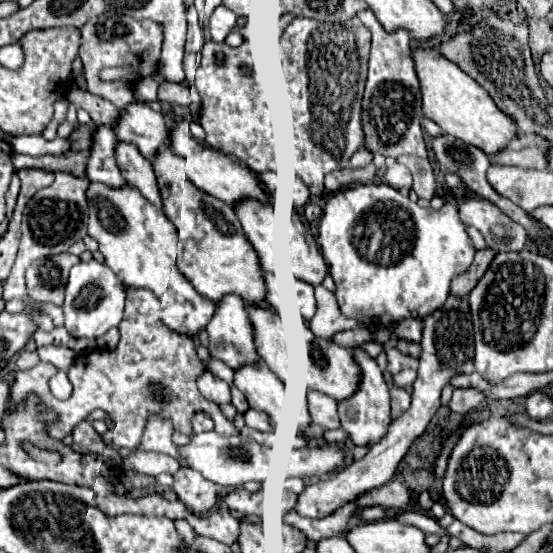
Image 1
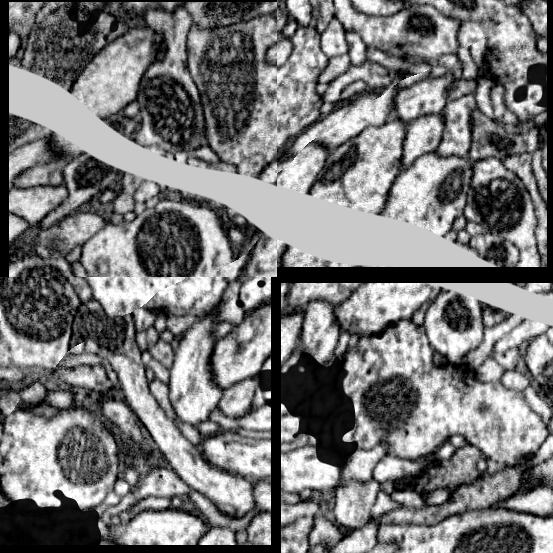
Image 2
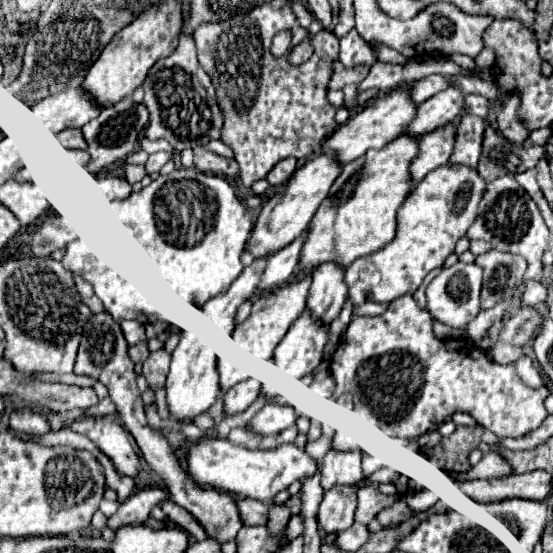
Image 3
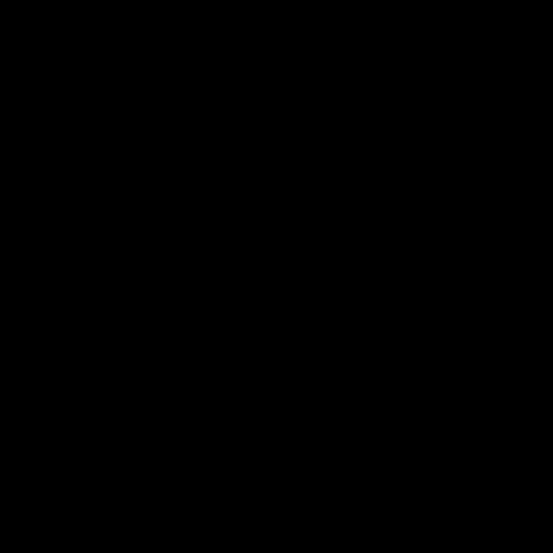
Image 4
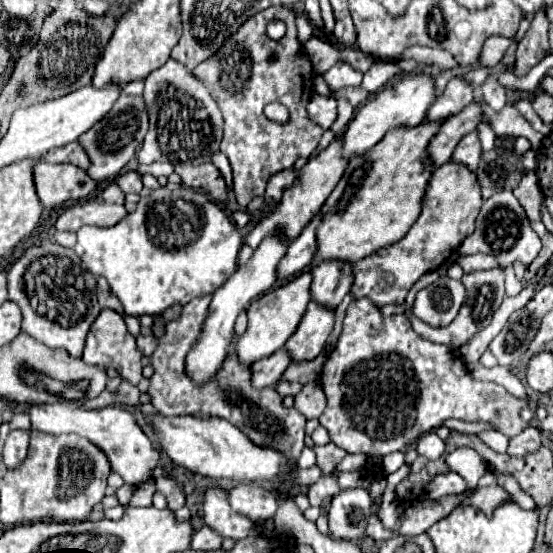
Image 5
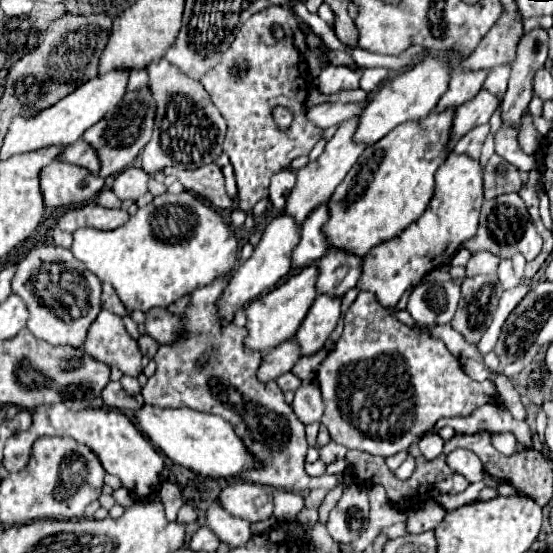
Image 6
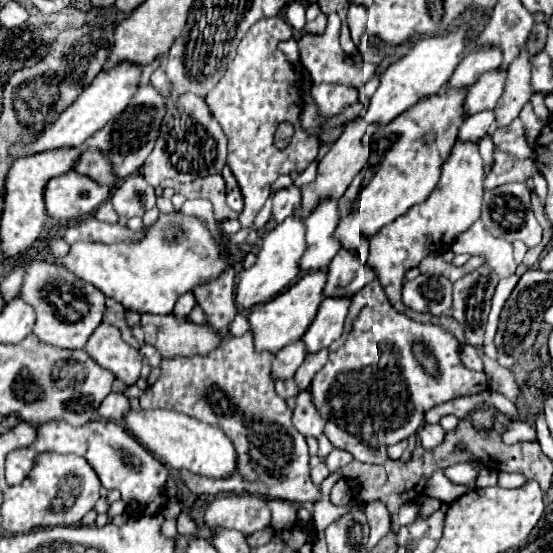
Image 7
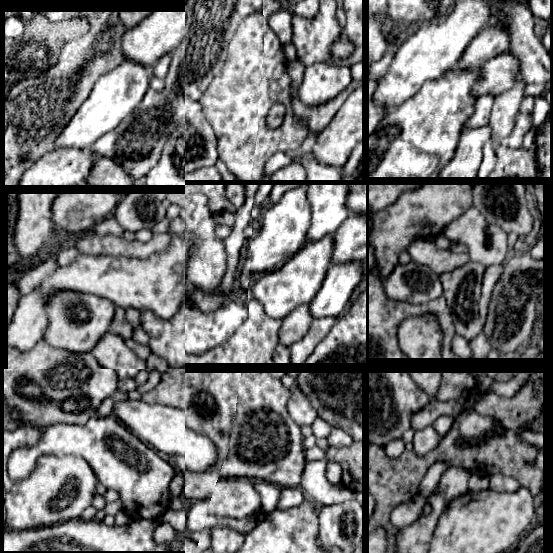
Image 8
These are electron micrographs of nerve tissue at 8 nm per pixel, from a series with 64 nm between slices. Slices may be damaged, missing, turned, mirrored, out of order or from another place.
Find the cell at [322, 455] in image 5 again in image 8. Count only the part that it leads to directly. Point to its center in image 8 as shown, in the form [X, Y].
[338, 438]

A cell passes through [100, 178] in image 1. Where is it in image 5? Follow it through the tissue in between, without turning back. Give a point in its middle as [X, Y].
[469, 152]

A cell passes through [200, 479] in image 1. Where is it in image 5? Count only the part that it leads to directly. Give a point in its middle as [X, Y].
[349, 514]

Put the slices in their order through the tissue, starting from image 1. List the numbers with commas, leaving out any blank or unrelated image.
1, 2, 3, 5, 6, 7, 8

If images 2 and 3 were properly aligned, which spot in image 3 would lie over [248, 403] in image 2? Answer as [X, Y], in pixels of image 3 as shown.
[244, 409]

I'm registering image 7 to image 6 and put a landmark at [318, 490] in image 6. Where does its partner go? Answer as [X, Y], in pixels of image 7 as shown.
[318, 500]

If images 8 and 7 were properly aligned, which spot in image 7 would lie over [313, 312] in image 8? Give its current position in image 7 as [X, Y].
[314, 337]

